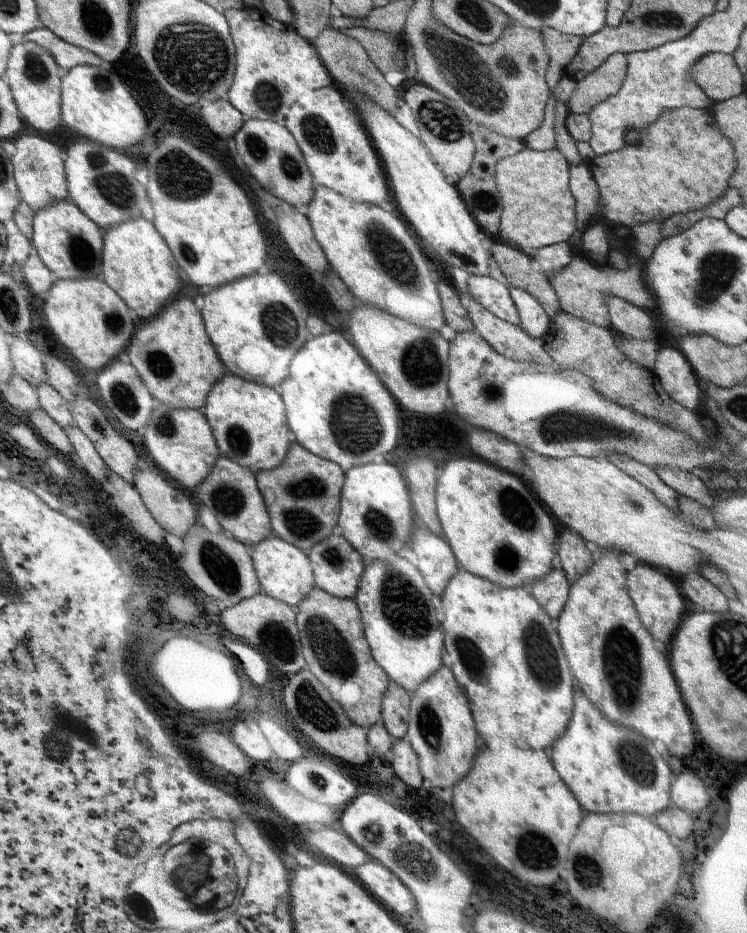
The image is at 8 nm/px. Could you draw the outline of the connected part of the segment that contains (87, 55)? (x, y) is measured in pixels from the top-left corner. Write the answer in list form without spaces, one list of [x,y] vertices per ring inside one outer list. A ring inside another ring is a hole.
[[[46,27],[42,29],[36,29],[26,34],[16,34],[16,36],[8,36],[13,44],[22,44],[22,42],[32,42],[32,44],[38,44],[42,46],[52,58],[56,61],[56,64],[60,66],[65,72],[76,68],[76,66],[93,66],[95,68],[102,67],[103,69],[112,68],[112,64],[104,62],[102,58],[98,58],[93,52],[88,50],[82,50],[82,48],[76,48],[64,40],[60,40],[54,32],[48,30]]]

